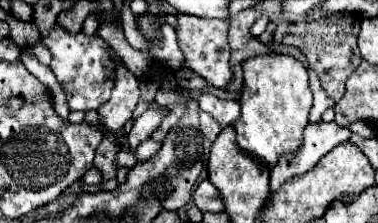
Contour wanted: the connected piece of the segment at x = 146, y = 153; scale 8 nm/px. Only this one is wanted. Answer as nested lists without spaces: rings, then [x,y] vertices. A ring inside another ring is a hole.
[[[149,138],[149,140],[145,140],[143,144],[139,144],[139,148],[135,150],[135,154],[137,154],[137,158],[143,162],[143,160],[149,160],[155,152],[159,152],[159,148],[161,148],[161,144]]]

